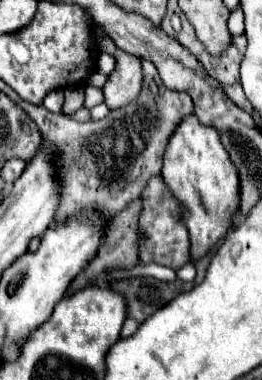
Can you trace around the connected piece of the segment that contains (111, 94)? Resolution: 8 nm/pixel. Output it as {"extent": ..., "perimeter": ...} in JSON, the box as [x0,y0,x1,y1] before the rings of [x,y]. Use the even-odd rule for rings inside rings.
{"extent":[96,26,142,110],"perimeter":[[[96,26],[96,44],[104,52],[108,52],[116,58],[114,72],[108,76],[108,82],[102,88],[104,90],[104,102],[108,104],[108,108],[116,110],[116,108],[124,108],[124,106],[136,102],[140,96],[140,88],[142,88],[140,58],[118,50],[114,40],[110,40],[108,32],[104,32],[98,26]]]}

